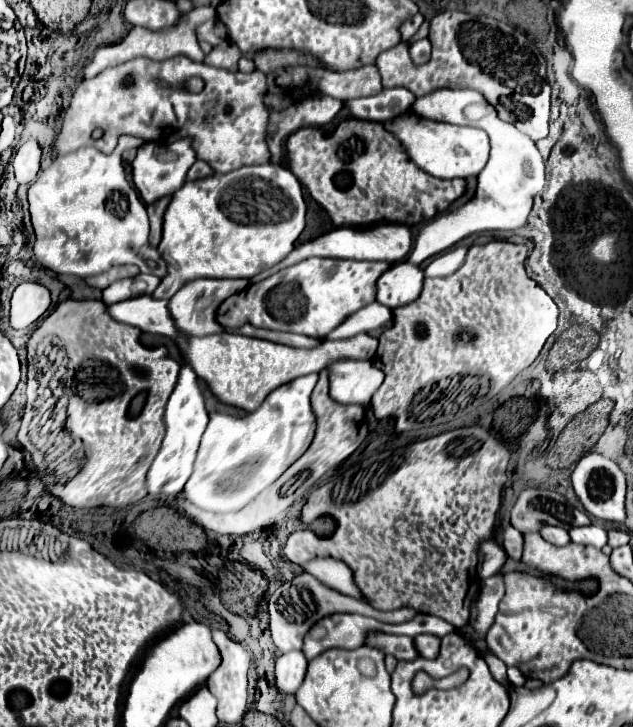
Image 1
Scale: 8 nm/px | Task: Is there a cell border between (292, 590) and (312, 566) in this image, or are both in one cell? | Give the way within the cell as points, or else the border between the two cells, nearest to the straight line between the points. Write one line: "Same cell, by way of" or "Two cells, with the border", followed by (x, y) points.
Two cells, with the border (304, 572), (309, 572), (311, 575), (316, 576), (318, 580), (321, 580), (321, 583), (328, 584), (335, 591), (340, 591), (345, 595), (363, 600)

